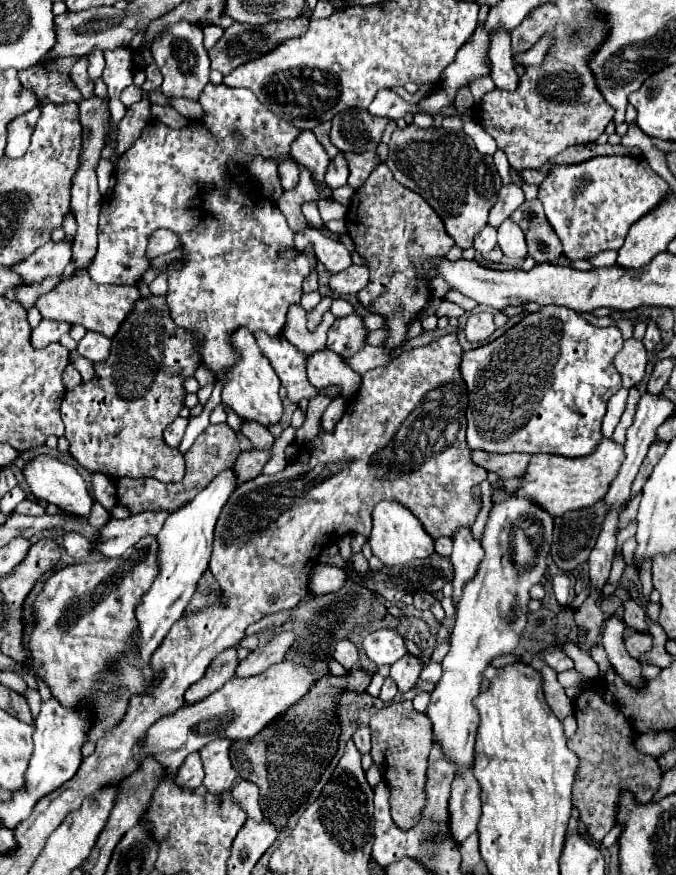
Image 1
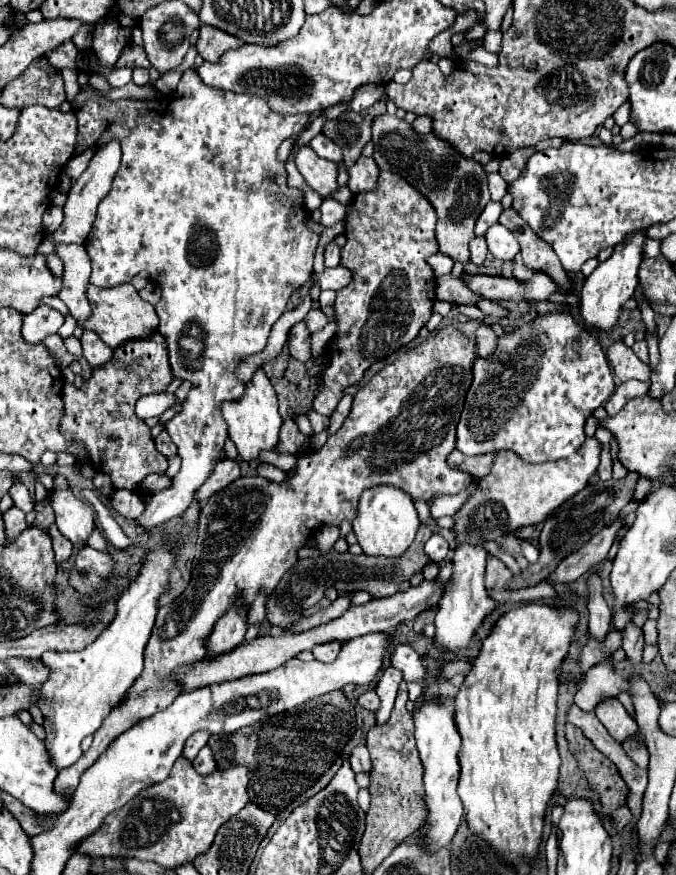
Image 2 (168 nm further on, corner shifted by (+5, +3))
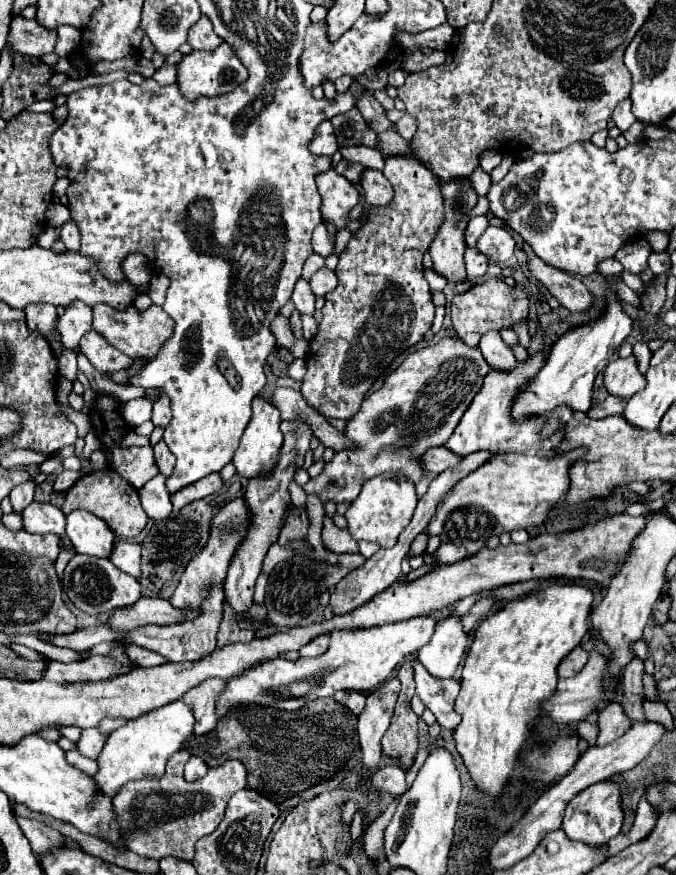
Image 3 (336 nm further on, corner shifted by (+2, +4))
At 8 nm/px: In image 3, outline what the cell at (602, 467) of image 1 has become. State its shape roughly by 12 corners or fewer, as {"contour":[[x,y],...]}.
{"contour":[[582,447],[496,453],[438,503],[426,533],[468,555],[538,527]]}

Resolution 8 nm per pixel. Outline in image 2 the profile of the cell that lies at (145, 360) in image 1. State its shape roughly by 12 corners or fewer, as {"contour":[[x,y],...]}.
{"contour":[[131,340],[77,390],[61,432],[117,490],[163,474],[135,402],[171,384],[167,346]]}

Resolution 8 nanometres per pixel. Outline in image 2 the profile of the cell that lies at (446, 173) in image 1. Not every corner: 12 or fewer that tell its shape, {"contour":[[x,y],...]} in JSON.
{"contour":[[373,118],[373,160],[437,212],[439,252],[469,262],[487,174],[435,134]]}

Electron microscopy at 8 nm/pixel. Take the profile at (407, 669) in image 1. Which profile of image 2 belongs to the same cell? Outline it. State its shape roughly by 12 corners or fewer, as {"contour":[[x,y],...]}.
{"contour":[[393,666],[377,682],[381,700],[375,710],[375,724],[385,724],[397,696],[399,670]]}

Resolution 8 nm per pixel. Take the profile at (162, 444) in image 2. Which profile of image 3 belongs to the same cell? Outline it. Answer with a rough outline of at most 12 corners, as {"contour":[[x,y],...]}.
{"contour":[[164,439],[154,445],[160,473],[168,477],[174,469],[174,453]]}

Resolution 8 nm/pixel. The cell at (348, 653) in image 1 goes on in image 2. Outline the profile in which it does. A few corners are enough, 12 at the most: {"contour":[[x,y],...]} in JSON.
{"contour":[[325,642],[313,648],[315,660],[335,660],[341,642]]}

